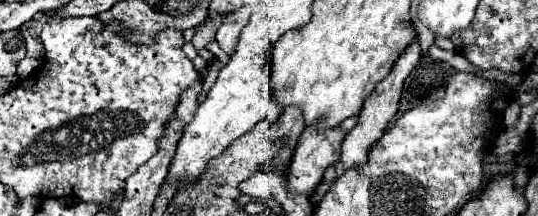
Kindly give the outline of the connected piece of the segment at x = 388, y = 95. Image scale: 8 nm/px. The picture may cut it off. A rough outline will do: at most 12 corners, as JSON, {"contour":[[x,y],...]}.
{"contour":[[418,38],[366,98],[342,142],[344,170],[368,160],[398,112],[404,80],[422,56]]}

